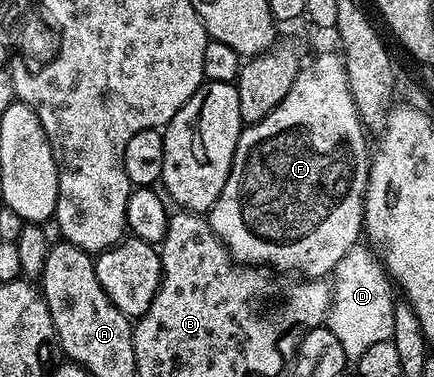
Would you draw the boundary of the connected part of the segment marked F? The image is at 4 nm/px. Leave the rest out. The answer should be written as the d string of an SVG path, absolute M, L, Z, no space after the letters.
M337 52L322 53L311 65L303 64L292 91L264 119L243 128L228 183L224 183L224 191L220 191L208 214L212 231L226 244L230 256L244 265L273 267L306 279L333 274L344 253L359 244L364 233L362 216L372 156L366 139L368 132L353 102L343 58Z

